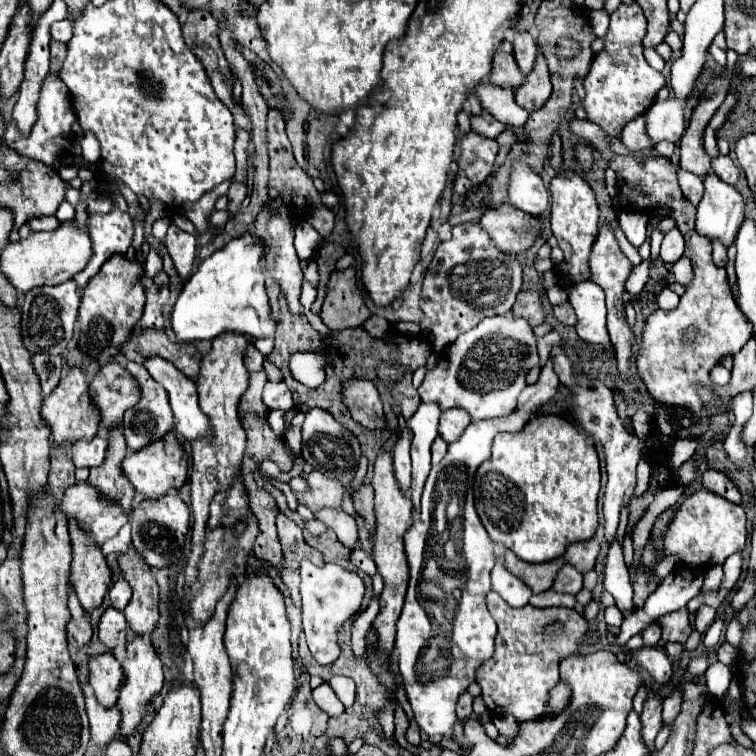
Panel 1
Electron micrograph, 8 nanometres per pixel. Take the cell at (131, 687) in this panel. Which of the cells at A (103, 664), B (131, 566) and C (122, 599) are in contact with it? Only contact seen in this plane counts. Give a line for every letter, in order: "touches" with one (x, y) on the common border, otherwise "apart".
A: touches (122, 683)
B: touches (140, 635)
C: apart

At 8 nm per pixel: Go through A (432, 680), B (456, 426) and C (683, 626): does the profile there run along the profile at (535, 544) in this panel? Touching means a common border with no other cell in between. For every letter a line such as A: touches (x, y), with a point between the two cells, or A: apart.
A: touches (473, 484)
B: apart
C: apart

